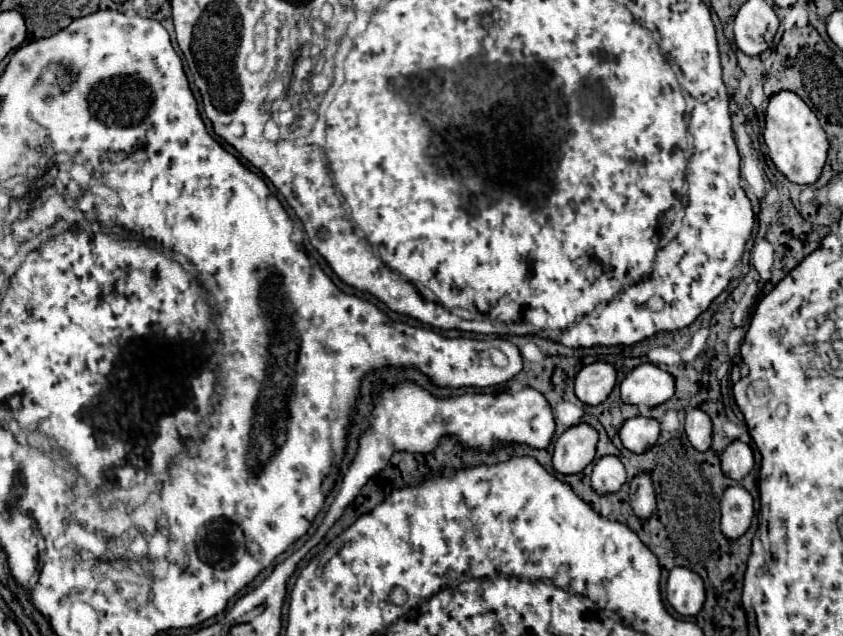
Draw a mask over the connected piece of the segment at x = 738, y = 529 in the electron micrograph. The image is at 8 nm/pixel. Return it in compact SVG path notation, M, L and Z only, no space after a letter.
M731 486L721 500L721 530L727 538L735 540L743 536L751 524L755 510L753 498L743 486Z

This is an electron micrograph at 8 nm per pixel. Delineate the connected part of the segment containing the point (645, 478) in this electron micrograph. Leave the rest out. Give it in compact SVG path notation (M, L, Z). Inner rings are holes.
M647 472L637 474L629 482L629 498L631 498L633 512L639 518L649 518L655 512L655 488L653 488L653 480Z

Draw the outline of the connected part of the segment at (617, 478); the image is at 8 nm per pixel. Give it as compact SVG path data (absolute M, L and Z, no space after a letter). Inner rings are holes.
M603 456L593 468L591 482L593 488L601 494L617 492L625 484L625 466L617 456Z

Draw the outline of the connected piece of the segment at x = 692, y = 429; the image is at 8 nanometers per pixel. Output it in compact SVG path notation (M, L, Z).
M687 410L687 420L685 420L685 432L689 442L699 450L705 452L711 446L711 418L699 410Z

